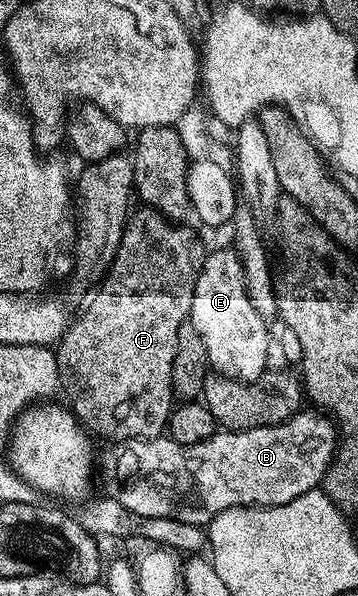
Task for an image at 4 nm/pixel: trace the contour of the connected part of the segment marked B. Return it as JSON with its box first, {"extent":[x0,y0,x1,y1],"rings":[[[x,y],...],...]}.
{"extent":[100,411,340,526],"rings":[[[299,411],[294,416],[289,417],[284,423],[273,425],[272,427],[256,427],[255,429],[245,429],[239,433],[229,431],[216,431],[208,439],[204,439],[200,443],[192,443],[191,445],[181,445],[176,443],[170,436],[163,435],[161,437],[147,437],[140,441],[124,441],[117,448],[110,447],[106,454],[100,457],[100,481],[102,477],[102,485],[105,496],[113,498],[124,506],[128,511],[132,511],[141,517],[159,517],[160,519],[176,519],[180,523],[192,523],[193,525],[209,526],[211,519],[216,515],[220,515],[229,509],[244,509],[253,507],[256,509],[267,509],[269,505],[283,505],[284,503],[292,503],[292,499],[300,499],[300,495],[304,495],[308,491],[319,488],[322,483],[322,476],[328,471],[330,462],[334,459],[336,446],[340,440],[336,425],[329,416],[323,415],[318,411],[310,411],[314,413],[306,413],[307,411]]]}

